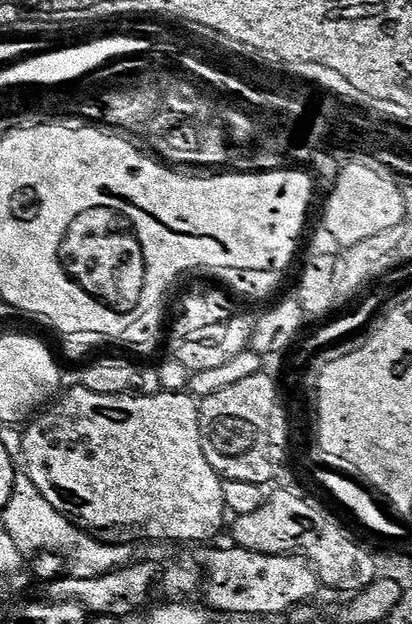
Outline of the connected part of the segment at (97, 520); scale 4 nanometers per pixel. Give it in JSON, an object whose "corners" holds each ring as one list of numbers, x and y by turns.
{"corners":[[73,386,68,393,66,392,51,406,45,407,23,429,27,464,30,466,30,478,34,480,38,490,42,492,44,498,48,499,52,506,63,509,73,521,79,522,89,529,144,528,149,524,156,531,153,533,159,534,163,539,175,540,177,542,185,542,184,540,208,540,223,526,224,516,226,517,224,480,220,473,210,466,208,459,204,457,202,438,200,437,200,406,191,395,185,394,183,391,156,390,151,394,107,396,106,394,94,394,94,390,86,390,79,386]]}

